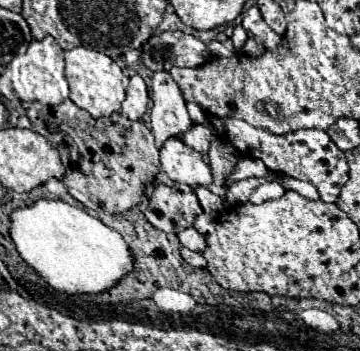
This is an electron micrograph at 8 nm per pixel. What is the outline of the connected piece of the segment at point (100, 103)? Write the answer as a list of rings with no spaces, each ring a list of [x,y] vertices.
[[[86,47],[66,51],[66,79],[70,83],[70,99],[92,117],[98,119],[120,111],[120,103],[124,101],[128,87],[128,75],[124,75],[124,71],[108,55]]]

